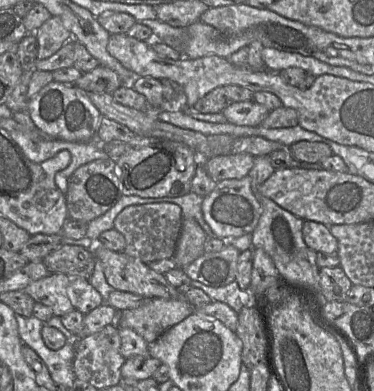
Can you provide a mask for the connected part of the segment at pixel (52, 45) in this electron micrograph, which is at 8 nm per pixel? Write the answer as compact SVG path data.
M51 16L35 32L38 41L37 60L44 60L55 54L72 37L58 16Z

